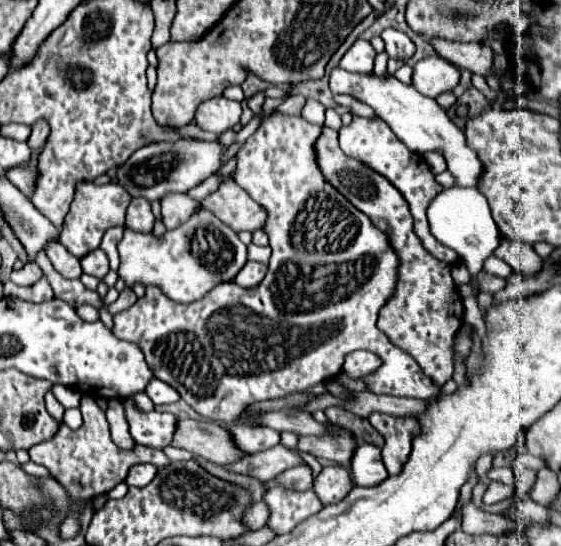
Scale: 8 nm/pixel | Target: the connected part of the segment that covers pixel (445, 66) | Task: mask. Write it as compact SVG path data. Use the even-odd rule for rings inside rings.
M440 55L424 57L414 67L412 85L422 91L424 95L438 97L444 91L452 91L460 81L460 71L450 61L442 59Z

